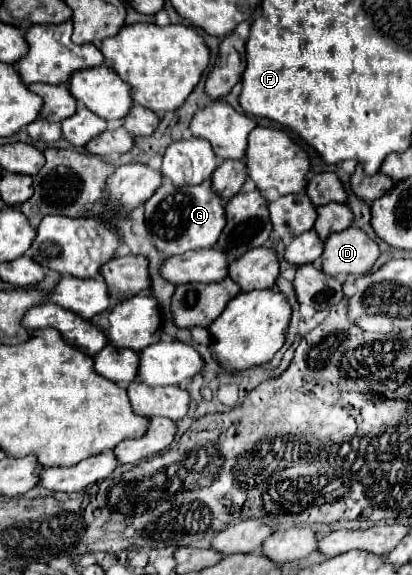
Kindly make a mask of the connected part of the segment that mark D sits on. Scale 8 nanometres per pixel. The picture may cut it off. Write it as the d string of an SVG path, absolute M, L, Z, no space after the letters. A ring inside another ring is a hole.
M350 226L324 242L320 268L324 274L366 274L372 270L380 250L360 228Z

